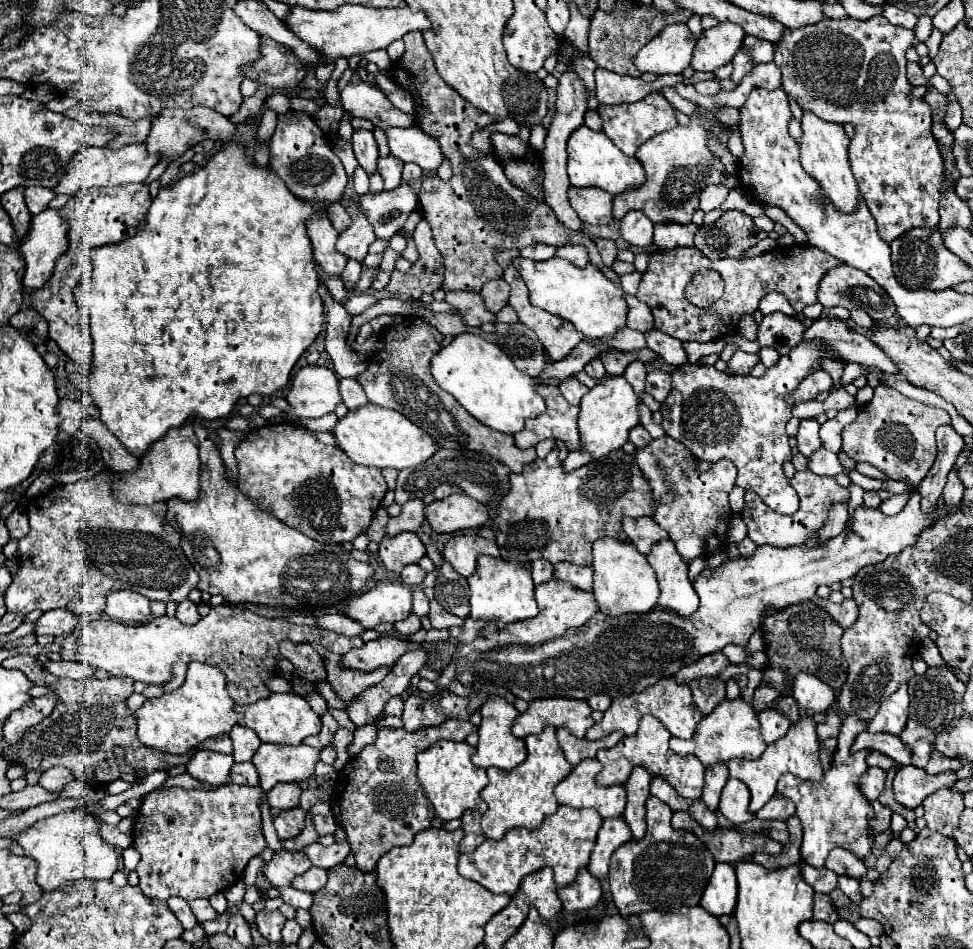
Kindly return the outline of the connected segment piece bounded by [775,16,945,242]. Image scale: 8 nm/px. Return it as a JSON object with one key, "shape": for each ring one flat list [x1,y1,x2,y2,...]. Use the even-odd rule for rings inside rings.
{"shape":[[883,16,863,22,853,18,825,18,825,22,815,26,787,30,781,42,775,44,775,64,783,72,783,90,795,98,805,112,813,112,827,122,853,124,855,136,851,138,848,150,851,169,867,208,877,220,879,236,885,242,893,242,911,228,937,228,939,204,943,200,943,158,931,132,931,108,923,98,911,98,913,86,909,86,905,76,905,52,913,46,913,38,913,30,893,26]]}

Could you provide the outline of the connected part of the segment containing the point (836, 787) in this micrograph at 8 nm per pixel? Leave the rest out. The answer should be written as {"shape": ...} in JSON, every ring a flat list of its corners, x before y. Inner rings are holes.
{"shape":[[845,718,839,734,837,754,833,758,831,770,827,770,821,782,805,782,793,774,783,774,777,784,777,796,791,800,797,806,797,816,803,826,803,844,801,856,813,868,823,870,829,850,839,846,849,846,851,852,865,860,871,854,871,840,869,840,869,822,873,818,873,808,865,796,859,792,859,776,867,770,867,752,851,752,851,744,859,732,867,728,865,722,857,718]]}

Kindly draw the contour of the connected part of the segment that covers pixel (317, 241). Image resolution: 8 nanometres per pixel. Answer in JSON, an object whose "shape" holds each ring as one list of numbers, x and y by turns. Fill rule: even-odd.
{"shape":[[317,210,307,220,307,234,309,234,311,244,313,244,315,260,321,264,321,268,327,274,339,276,347,264,347,258,343,254,337,254,335,242,337,242,339,234,323,210]]}

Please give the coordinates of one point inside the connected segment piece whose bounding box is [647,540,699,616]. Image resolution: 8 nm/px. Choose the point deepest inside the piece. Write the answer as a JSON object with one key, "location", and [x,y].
{"location":[677,594]}

